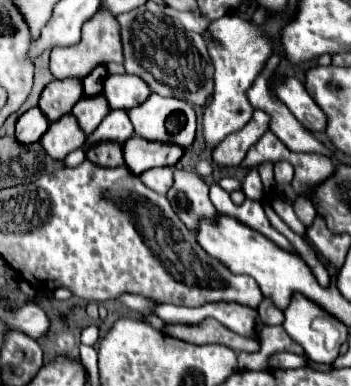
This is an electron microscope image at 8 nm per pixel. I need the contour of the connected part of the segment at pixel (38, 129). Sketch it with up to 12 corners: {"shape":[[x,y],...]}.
{"shape":[[32,108],[16,122],[16,140],[34,144],[48,130],[46,116]]}

